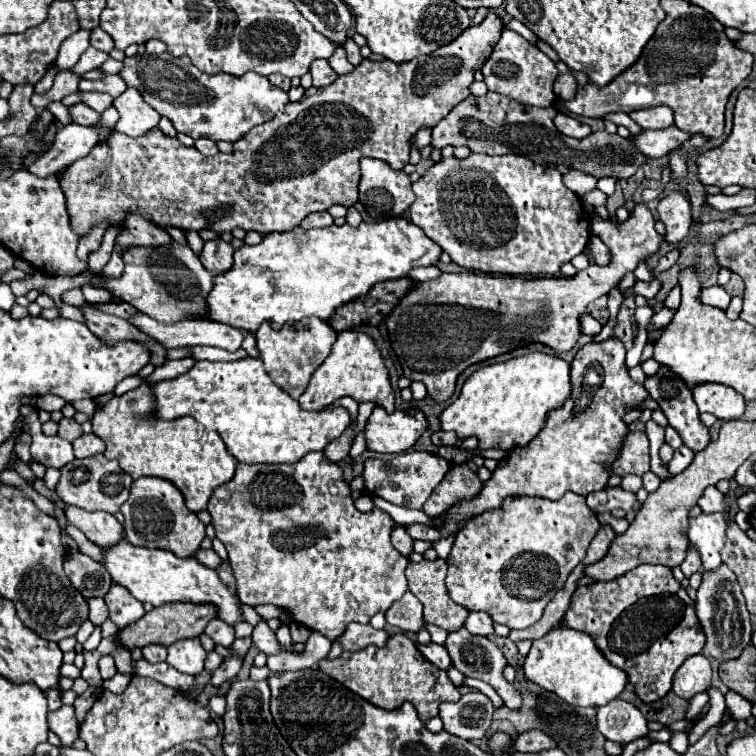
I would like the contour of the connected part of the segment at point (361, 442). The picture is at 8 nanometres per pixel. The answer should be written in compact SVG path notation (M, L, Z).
M364 429L355 437L354 442L349 451L349 456L354 459L366 451L366 441L364 438Z

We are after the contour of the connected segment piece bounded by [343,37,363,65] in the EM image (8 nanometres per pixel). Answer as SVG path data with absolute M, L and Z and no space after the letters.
M349 37L347 41L345 41L345 51L347 51L347 57L349 57L349 61L353 63L353 65L357 65L363 57L361 57L361 53L359 53L359 47L357 47L357 43L353 41L353 37Z

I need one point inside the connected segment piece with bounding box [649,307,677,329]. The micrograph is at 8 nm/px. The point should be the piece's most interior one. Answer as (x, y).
(660, 319)

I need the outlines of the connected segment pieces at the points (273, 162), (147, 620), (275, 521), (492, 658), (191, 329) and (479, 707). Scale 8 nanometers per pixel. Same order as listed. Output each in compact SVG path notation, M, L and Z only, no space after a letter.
M487 15L479 25L471 25L467 27L455 41L451 41L449 45L439 47L437 51L429 53L429 55L419 55L417 59L409 61L409 63L393 63L393 61L371 61L371 59L363 59L349 75L341 75L339 79L335 79L329 87L325 89L315 89L309 87L303 95L301 101L297 103L287 103L285 109L281 113L277 113L271 121L253 127L253 131L249 131L249 135L243 135L241 139L237 139L237 143L233 143L233 153L217 153L213 157L205 157L201 155L195 147L185 147L181 145L175 137L165 135L159 127L153 127L153 131L147 131L145 135L133 139L127 135L111 133L105 141L97 143L91 153L83 159L73 161L69 167L65 167L61 173L57 173L57 179L61 183L61 189L65 191L65 199L67 199L67 211L71 217L71 227L73 231L77 231L77 237L85 237L89 235L99 223L109 221L107 229L119 229L119 233L125 229L125 217L129 213L135 213L147 221L151 221L157 227L179 227L179 229L193 229L193 231L201 231L201 229L211 229L215 233L231 233L235 227L241 227L245 231L257 231L261 235L269 235L269 233L281 233L281 231L291 231L295 229L309 213L315 211L327 211L331 205L339 203L345 207L351 207L357 201L357 185L359 185L359 159L361 157L377 157L377 159L385 159L393 169L403 169L405 163L409 163L409 139L423 127L435 127L459 101L463 101L469 95L469 85L473 83L473 73L477 69L483 67L485 59L491 55L493 47L499 41L499 35L503 31L503 21L497 15Z
M169 603L169 605L161 605L157 609L153 609L151 613L145 613L137 623L133 623L131 627L125 627L123 631L119 631L119 639L127 649L133 647L145 647L149 643L157 643L157 645L171 645L179 639L189 639L189 637L199 637L207 623L211 619L215 619L217 615L213 615L213 607L209 605L195 605L195 603Z
M321 451L305 455L305 459L293 463L293 465L245 465L245 463L237 463L237 471L235 471L233 479L213 491L207 511L211 513L211 519L213 519L211 523L215 527L215 535L227 547L229 561L231 561L231 567L233 567L235 579L237 579L239 599L245 605L251 605L251 607L261 605L261 603L271 603L271 605L277 605L281 609L293 609L293 619L297 623L303 623L309 629L321 631L331 641L335 637L339 637L349 623L355 621L355 623L363 623L365 625L365 623L369 623L369 619L375 613L385 613L407 591L405 567L407 567L409 561L389 541L389 535L391 535L391 529L393 529L393 519L387 513L383 513L381 509L373 509L369 513L357 511L355 505L353 505L353 499L351 499L349 485L343 481L343 471L335 463L327 461Z
M461 627L461 629L457 629L457 631L449 631L449 633L447 633L445 647L447 647L447 651L449 651L451 659L453 659L453 665L455 665L461 673L465 673L467 677L477 677L477 679L489 683L489 685L501 695L501 699L503 699L503 703L505 703L507 707L511 707L511 709L521 707L521 695L519 695L519 693L513 689L513 685L507 683L507 681L503 679L503 675L501 675L501 671L503 671L503 667L507 665L507 661L505 661L503 653L499 651L499 647L497 647L495 643L491 643L487 637L473 635L473 633L469 633L465 627Z
M139 315L131 319L135 327L139 327L149 337L157 339L167 349L173 347L187 347L187 345L213 345L227 351L241 349L243 333L235 327L229 327L225 323L217 323L211 319L203 321L183 321L175 325L165 325L149 319L147 315Z
M481 691L465 693L457 703L441 703L443 729L467 741L485 737L493 715L493 703Z

